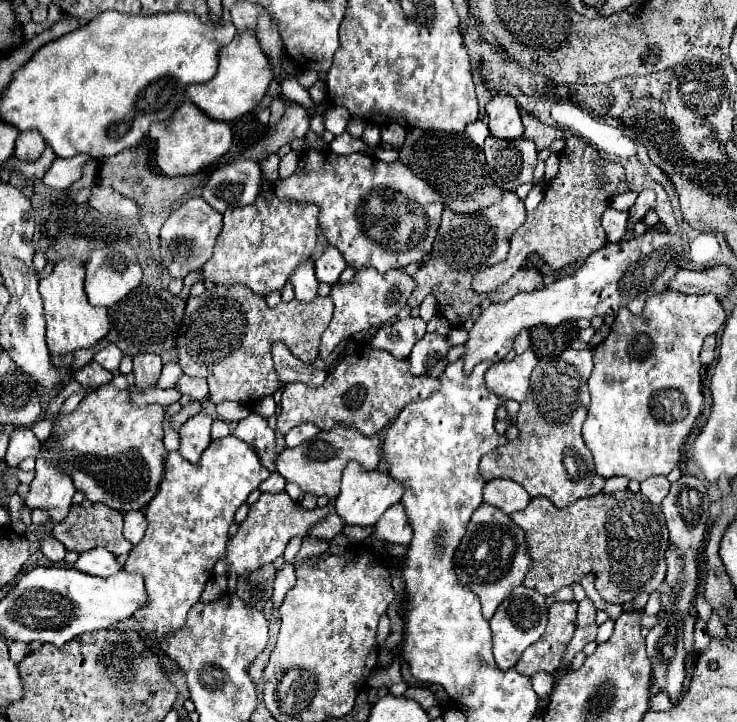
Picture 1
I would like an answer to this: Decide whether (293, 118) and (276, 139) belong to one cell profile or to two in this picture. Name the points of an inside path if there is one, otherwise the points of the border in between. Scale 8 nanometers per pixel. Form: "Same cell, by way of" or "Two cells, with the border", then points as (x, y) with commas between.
Same cell, by way of (287, 130)

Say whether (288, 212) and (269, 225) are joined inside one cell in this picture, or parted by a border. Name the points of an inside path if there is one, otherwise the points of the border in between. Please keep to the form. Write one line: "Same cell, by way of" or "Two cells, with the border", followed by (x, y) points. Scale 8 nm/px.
Same cell, by way of (278, 216)

